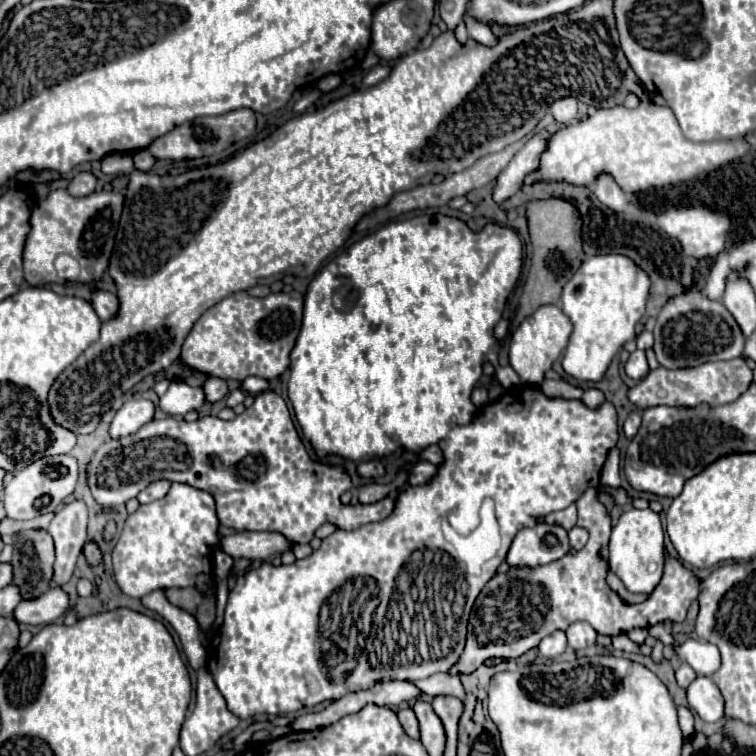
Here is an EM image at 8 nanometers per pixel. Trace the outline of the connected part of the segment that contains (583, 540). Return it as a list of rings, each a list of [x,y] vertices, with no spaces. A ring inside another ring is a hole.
[[[575,526],[575,528],[569,530],[569,542],[571,542],[571,546],[573,546],[575,550],[581,550],[581,548],[587,544],[587,538],[589,538],[589,532],[587,532],[585,528]]]

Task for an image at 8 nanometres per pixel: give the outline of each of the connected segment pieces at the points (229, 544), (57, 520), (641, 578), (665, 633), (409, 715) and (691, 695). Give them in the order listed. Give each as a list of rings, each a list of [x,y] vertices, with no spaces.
[[[235,532],[231,536],[221,536],[219,548],[231,558],[249,558],[249,560],[265,560],[273,554],[285,552],[291,548],[281,534],[269,532]]]
[[[81,500],[69,502],[59,510],[49,524],[49,532],[55,540],[57,558],[53,564],[51,588],[61,588],[73,576],[75,562],[81,554],[81,548],[87,538],[87,508]]]
[[[631,508],[621,514],[609,540],[609,568],[621,578],[627,590],[647,594],[653,590],[653,586],[657,586],[663,574],[663,538],[661,518],[651,508]]]
[[[665,624],[651,626],[651,628],[649,628],[649,634],[651,634],[655,640],[661,640],[663,644],[671,644],[671,646],[675,646],[675,638],[673,638],[673,634],[665,628]]]
[[[403,708],[397,712],[399,716],[399,722],[403,726],[403,730],[407,732],[407,736],[419,740],[419,724],[417,724],[417,718],[415,718],[415,712],[411,708]]]
[[[697,676],[687,688],[687,702],[693,712],[697,712],[705,722],[717,722],[723,718],[723,698],[709,676]]]

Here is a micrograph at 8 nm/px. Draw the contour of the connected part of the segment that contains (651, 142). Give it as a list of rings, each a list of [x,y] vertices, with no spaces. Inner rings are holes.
[[[641,100],[633,110],[625,106],[599,108],[585,122],[565,126],[551,136],[549,148],[541,156],[541,170],[529,174],[529,182],[543,180],[567,180],[577,186],[591,184],[597,174],[611,174],[627,192],[639,192],[647,188],[661,188],[675,182],[685,182],[701,172],[711,172],[751,152],[751,144],[745,138],[717,140],[697,144],[681,134],[673,110],[657,106],[651,100]]]

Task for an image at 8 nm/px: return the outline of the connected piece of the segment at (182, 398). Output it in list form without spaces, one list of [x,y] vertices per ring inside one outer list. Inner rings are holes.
[[[171,382],[169,390],[159,398],[159,408],[171,416],[185,416],[189,410],[199,410],[203,404],[203,390],[191,388],[185,382]]]

